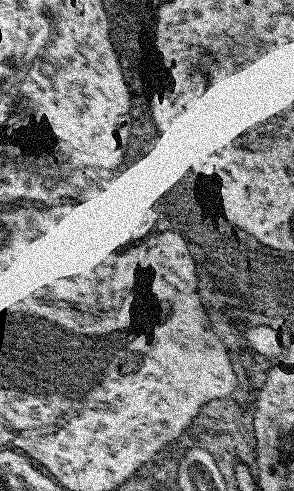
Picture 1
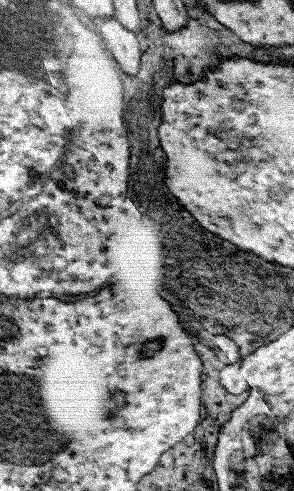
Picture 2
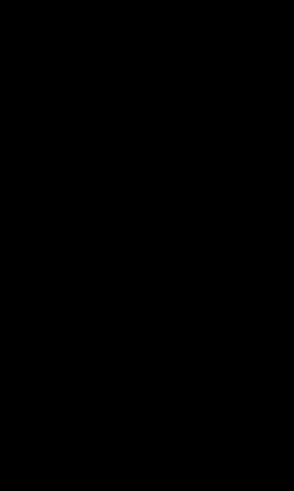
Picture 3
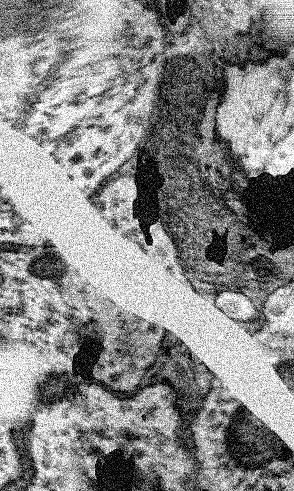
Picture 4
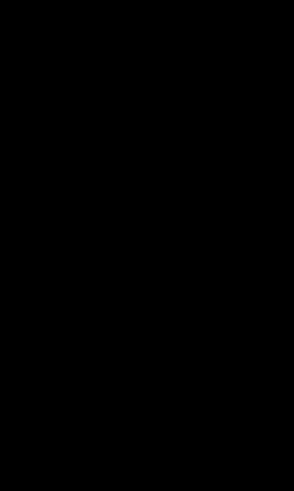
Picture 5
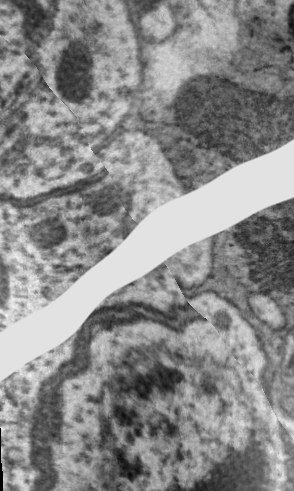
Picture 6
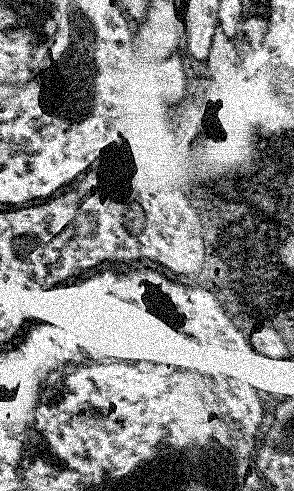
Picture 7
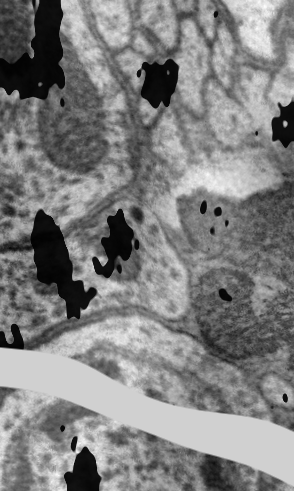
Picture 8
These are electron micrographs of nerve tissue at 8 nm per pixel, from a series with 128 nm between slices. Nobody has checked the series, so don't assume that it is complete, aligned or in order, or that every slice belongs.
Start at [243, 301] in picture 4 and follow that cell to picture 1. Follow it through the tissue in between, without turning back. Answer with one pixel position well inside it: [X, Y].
[268, 343]

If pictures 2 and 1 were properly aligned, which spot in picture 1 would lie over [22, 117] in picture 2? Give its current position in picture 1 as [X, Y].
[11, 2]

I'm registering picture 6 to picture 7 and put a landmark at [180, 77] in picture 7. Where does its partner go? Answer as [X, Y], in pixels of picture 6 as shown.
[177, 33]

